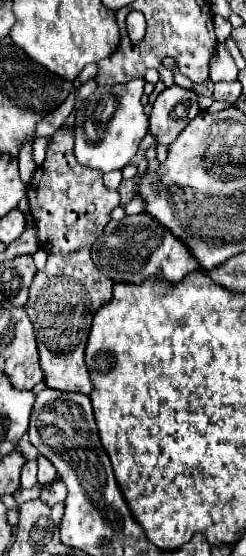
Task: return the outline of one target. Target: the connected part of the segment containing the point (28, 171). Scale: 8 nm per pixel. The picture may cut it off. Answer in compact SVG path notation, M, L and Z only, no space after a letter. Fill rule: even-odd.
M28 141L28 145L22 145L20 149L20 155L18 155L18 161L20 161L20 177L24 183L28 183L34 175L34 169L36 169L36 163L34 163L34 157L32 157L32 143L34 141Z

